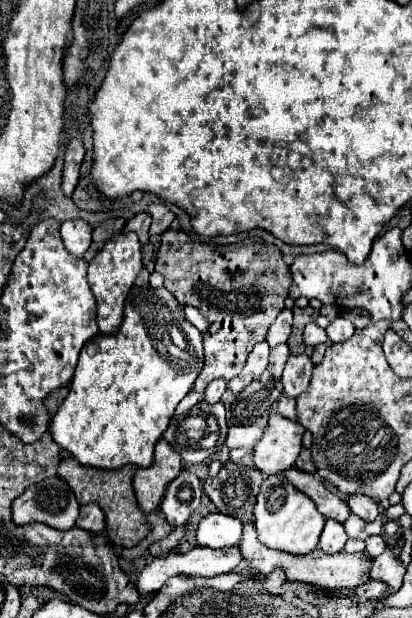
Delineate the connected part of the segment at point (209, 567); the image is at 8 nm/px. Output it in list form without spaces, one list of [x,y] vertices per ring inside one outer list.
[[[196,546],[184,554],[180,552],[170,552],[166,556],[158,556],[154,558],[152,564],[144,566],[144,570],[140,572],[140,578],[138,578],[138,592],[142,598],[148,598],[152,596],[154,592],[158,592],[164,582],[172,576],[180,576],[180,574],[194,574],[194,576],[218,576],[218,574],[228,574],[232,572],[242,560],[242,554],[238,548],[220,548],[220,550],[214,550],[214,548],[202,548],[202,546]]]

